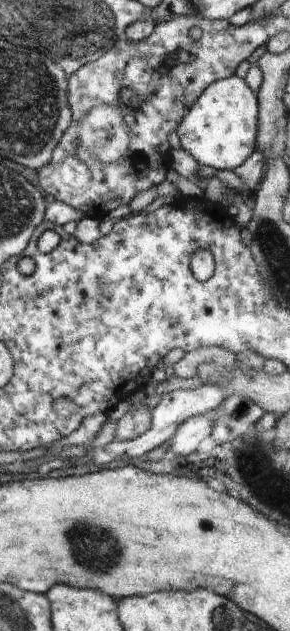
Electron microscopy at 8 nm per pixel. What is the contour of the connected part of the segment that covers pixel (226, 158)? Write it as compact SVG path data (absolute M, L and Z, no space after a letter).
M236 75L213 82L189 108L189 114L181 120L177 135L181 147L193 156L201 166L235 171L257 146L259 104L256 94L244 79Z

